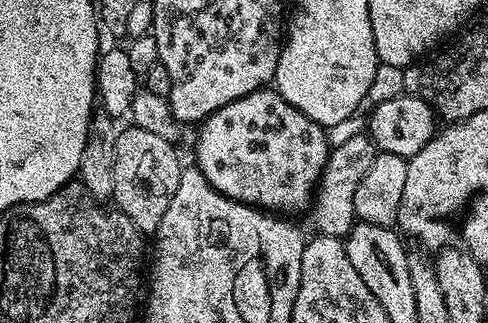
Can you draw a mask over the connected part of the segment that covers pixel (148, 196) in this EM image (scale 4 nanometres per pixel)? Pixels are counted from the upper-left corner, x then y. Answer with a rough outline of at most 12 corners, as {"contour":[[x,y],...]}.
{"contour":[[116,135],[111,200],[152,235],[178,191],[177,146]]}

